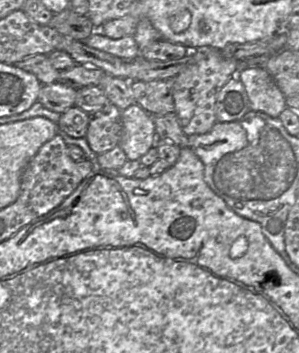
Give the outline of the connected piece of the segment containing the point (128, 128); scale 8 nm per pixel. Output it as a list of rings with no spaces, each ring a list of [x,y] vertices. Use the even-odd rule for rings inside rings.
[[[137,103],[122,111],[122,136],[119,146],[125,152],[128,160],[139,160],[150,148],[155,147],[156,129],[153,116]]]

